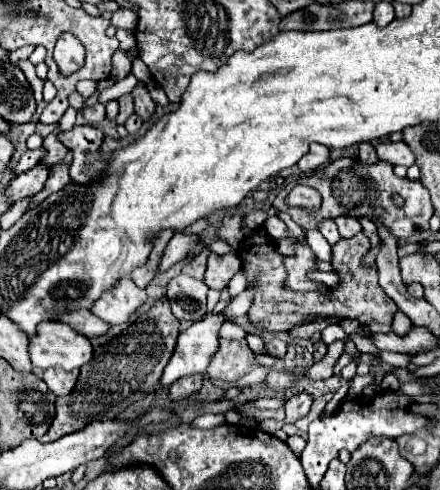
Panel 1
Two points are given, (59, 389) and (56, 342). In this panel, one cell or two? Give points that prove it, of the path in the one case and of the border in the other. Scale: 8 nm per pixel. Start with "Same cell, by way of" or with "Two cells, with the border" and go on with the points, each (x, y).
Two cells, with the border (41, 374), (44, 371), (46, 371), (46, 369), (51, 369), (52, 367), (64, 369), (64, 371), (67, 372), (79, 368)

